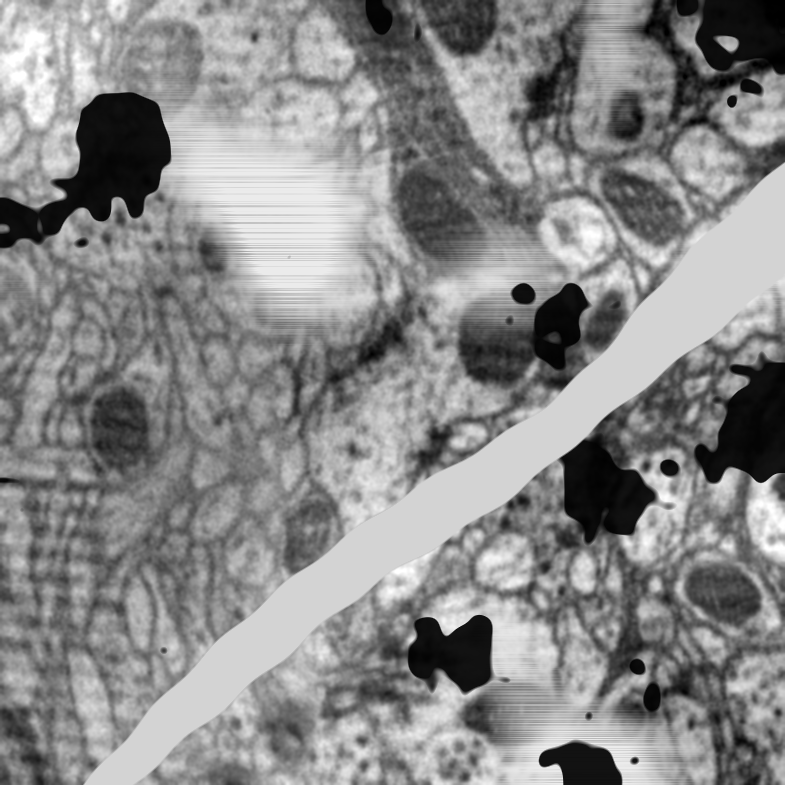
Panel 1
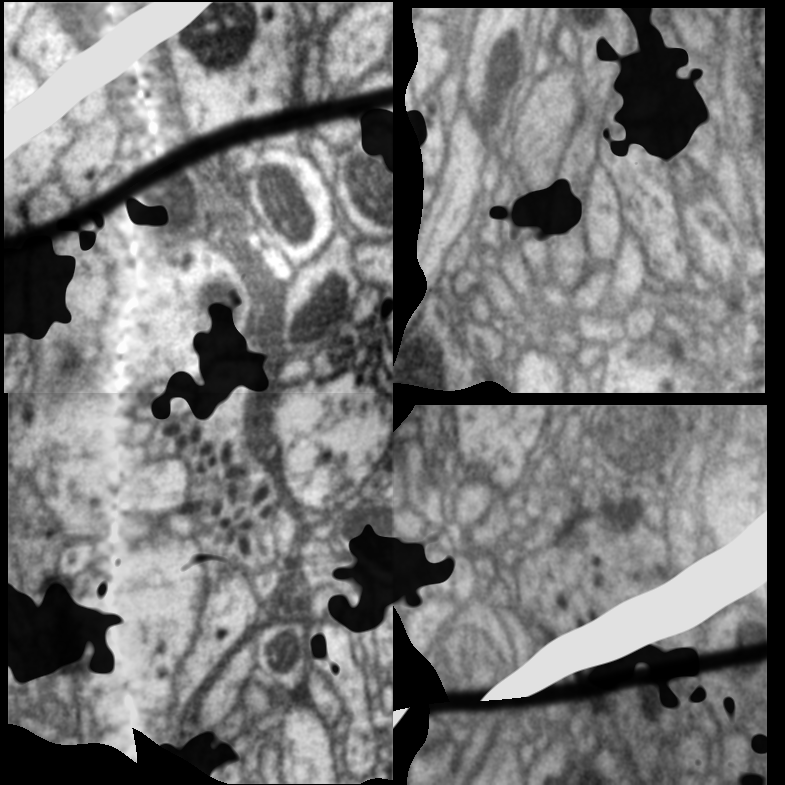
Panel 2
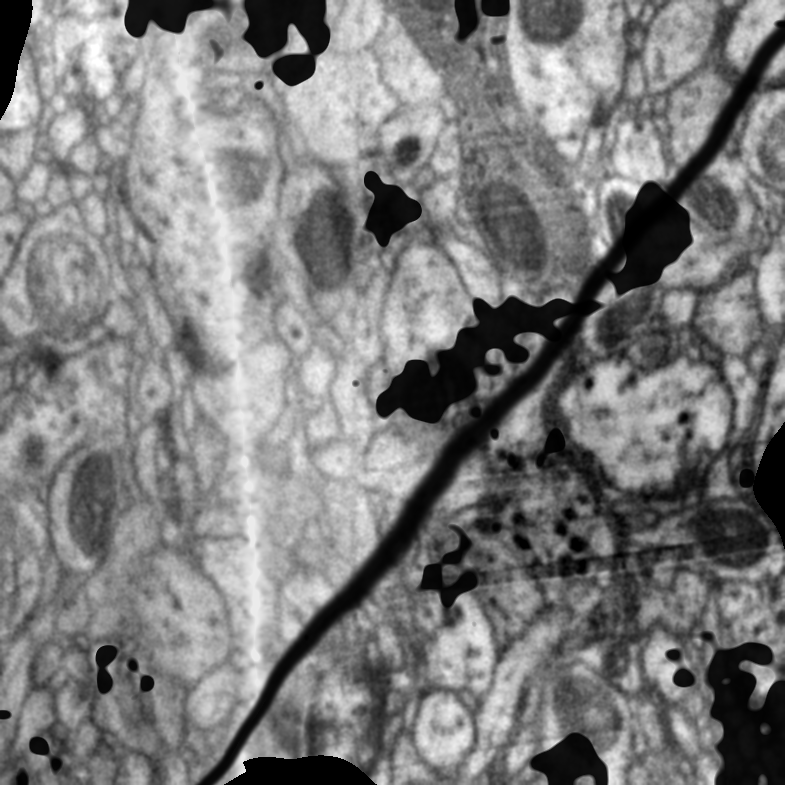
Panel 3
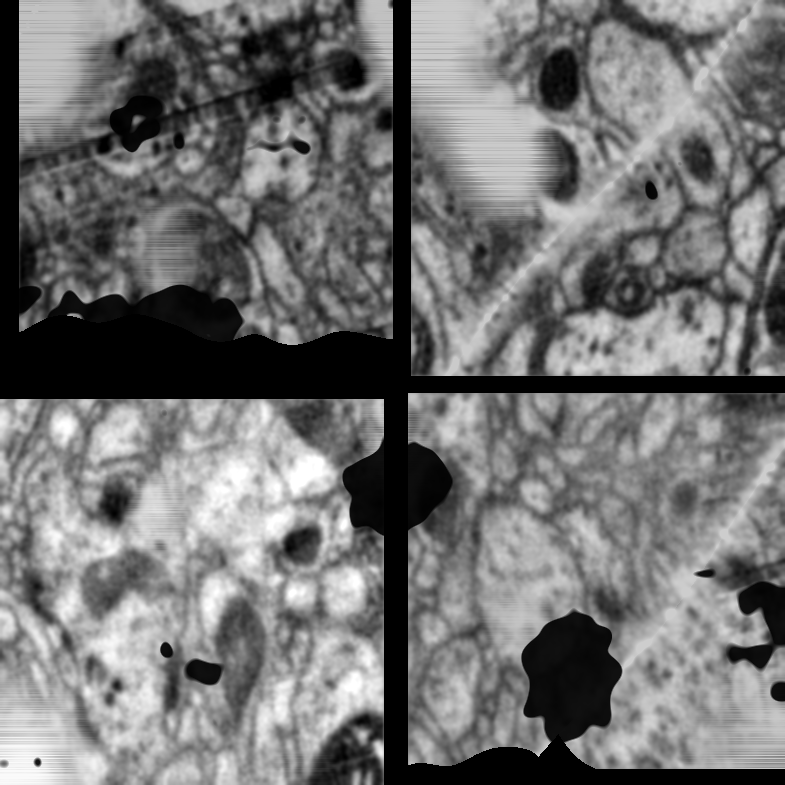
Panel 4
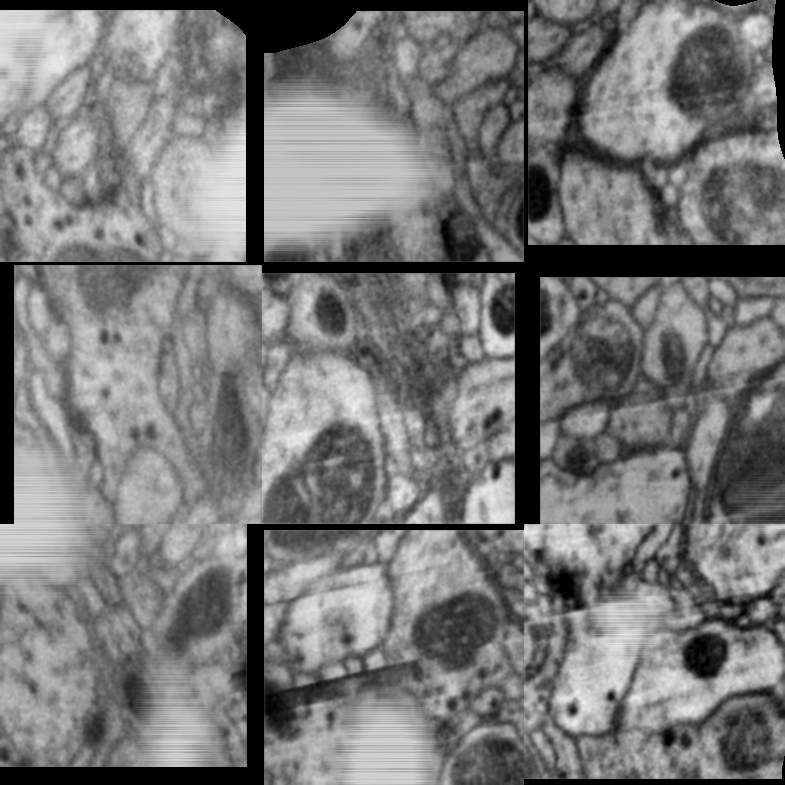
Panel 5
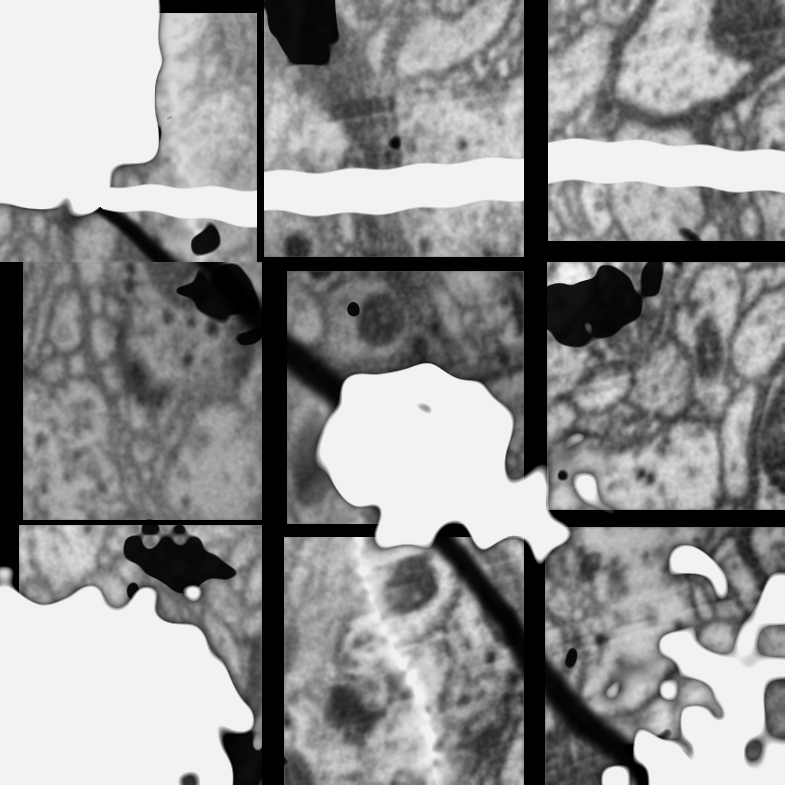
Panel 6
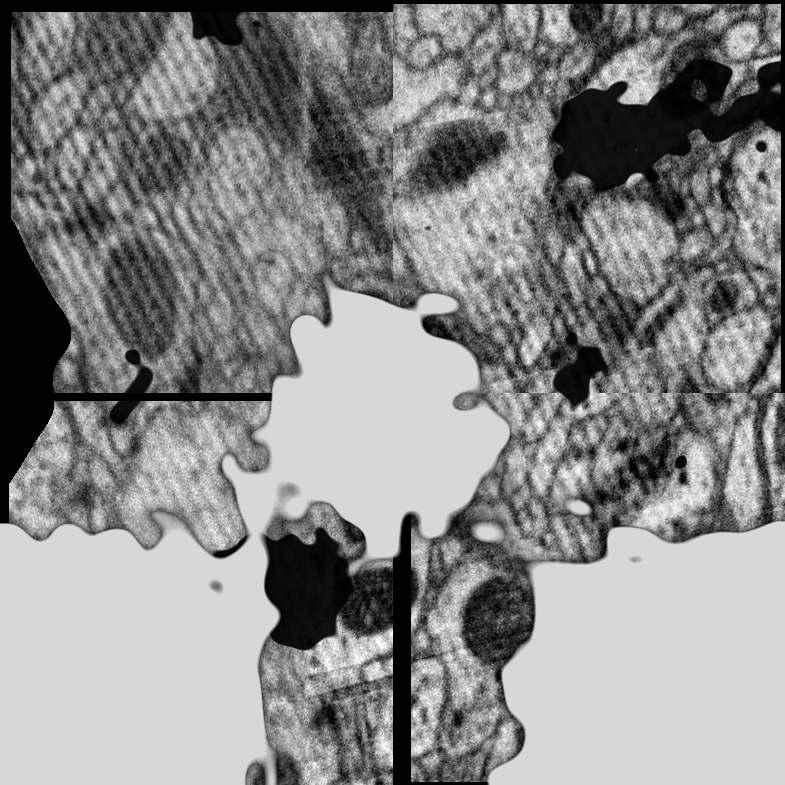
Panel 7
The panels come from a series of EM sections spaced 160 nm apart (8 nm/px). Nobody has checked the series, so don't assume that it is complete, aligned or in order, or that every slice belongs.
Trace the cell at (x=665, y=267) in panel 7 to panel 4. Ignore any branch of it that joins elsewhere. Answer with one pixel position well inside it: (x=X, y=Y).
(x=636, y=81)

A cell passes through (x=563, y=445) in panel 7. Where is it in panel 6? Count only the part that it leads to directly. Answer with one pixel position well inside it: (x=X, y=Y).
(x=560, y=419)

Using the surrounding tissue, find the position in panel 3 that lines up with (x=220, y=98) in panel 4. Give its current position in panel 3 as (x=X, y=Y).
(x=607, y=550)

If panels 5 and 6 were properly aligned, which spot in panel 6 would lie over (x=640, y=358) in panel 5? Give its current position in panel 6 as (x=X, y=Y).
(x=677, y=316)

